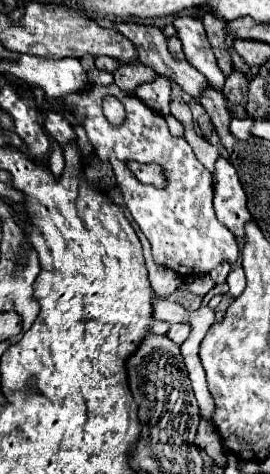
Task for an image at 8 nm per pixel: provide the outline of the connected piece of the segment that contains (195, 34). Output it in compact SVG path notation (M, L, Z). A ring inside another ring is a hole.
M181 17L173 25L175 25L179 39L183 43L187 61L211 81L211 87L215 87L217 91L223 91L225 73L217 65L217 57L213 55L211 43L205 35L201 21L195 17Z

